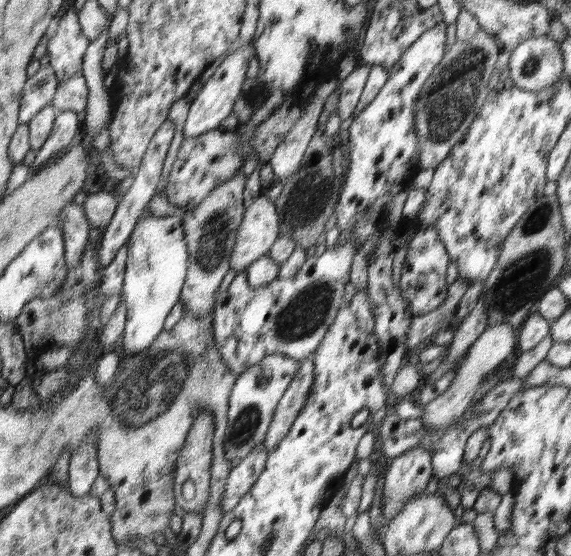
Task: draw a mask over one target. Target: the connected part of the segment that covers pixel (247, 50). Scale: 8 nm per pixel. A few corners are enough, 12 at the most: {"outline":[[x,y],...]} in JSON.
{"outline":[[253,41],[228,56],[190,102],[183,138],[234,112]]}

